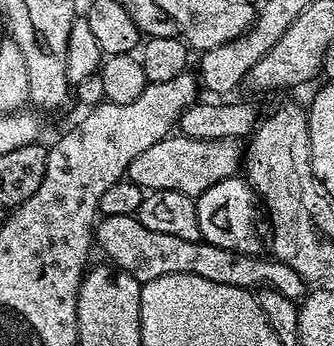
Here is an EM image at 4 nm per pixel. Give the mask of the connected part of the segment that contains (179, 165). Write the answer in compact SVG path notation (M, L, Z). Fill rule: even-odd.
M179 134L165 138L150 146L150 150L142 150L134 162L130 162L126 173L127 179L135 187L148 192L180 192L183 196L193 198L202 195L210 186L222 182L226 178L237 175L242 168L242 148L234 140L189 140L187 136Z

